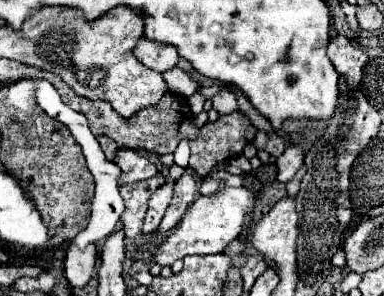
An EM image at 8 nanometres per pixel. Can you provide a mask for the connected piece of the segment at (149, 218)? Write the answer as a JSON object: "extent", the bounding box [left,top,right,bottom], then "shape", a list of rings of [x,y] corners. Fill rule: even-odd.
{"extent":[142,183,174,233],"shape":[[[166,183],[166,185],[162,185],[160,189],[154,191],[154,195],[152,195],[150,203],[148,203],[148,211],[146,211],[146,217],[144,217],[142,233],[152,233],[152,231],[158,229],[168,205],[170,205],[172,189],[174,189],[174,183]]]}

